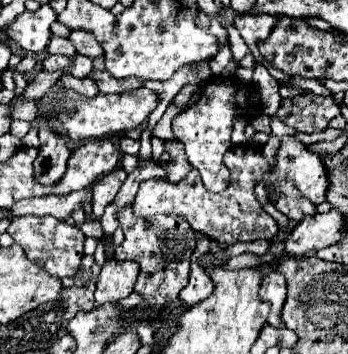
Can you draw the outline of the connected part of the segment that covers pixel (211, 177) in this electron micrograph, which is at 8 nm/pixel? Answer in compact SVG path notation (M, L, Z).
M219 78L219 80L227 80L227 84L217 82L217 80L203 84L199 100L193 106L181 110L173 120L175 138L185 146L187 160L191 162L193 168L199 170L205 188L211 192L221 192L221 190L225 190L225 186L229 186L229 170L223 164L223 154L231 148L233 118L235 116L249 116L249 110L245 114L245 108L241 106L241 104L247 104L249 88L239 84L237 78L233 78L233 80Z

